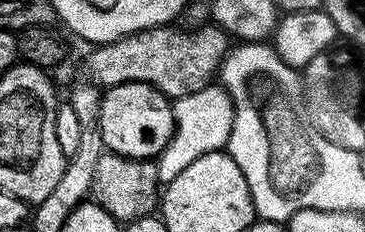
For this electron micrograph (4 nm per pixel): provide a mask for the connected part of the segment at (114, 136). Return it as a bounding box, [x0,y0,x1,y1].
[100,82,175,159]

